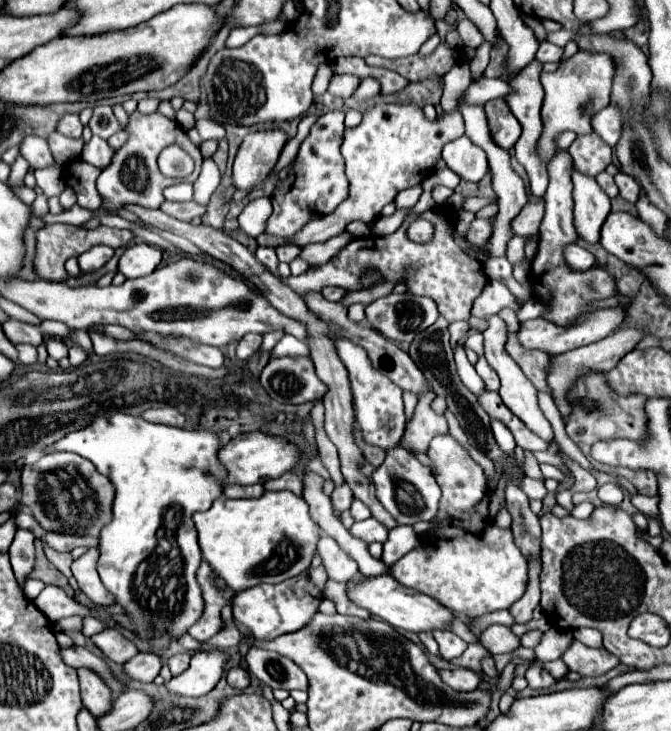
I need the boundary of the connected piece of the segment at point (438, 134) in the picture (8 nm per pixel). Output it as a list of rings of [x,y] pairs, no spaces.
[[[409,101],[409,103],[375,103],[373,107],[369,107],[363,113],[363,121],[361,121],[359,127],[345,129],[345,141],[341,143],[341,155],[345,157],[345,175],[349,179],[347,199],[329,217],[313,217],[313,221],[307,221],[305,227],[301,229],[301,233],[297,233],[297,237],[293,237],[293,241],[281,241],[281,237],[269,237],[269,233],[263,233],[255,239],[257,245],[277,249],[277,247],[289,243],[289,245],[303,247],[303,245],[309,245],[309,243],[327,241],[327,239],[335,237],[337,233],[343,233],[345,225],[349,221],[355,221],[355,219],[359,219],[363,223],[377,221],[381,217],[381,209],[387,203],[391,203],[399,191],[419,185],[425,177],[429,177],[435,171],[437,161],[441,159],[443,145],[463,135],[461,123],[463,121],[461,121],[461,111],[459,109],[455,109],[451,113],[443,113],[441,117],[435,117],[435,119],[427,119],[423,115],[423,111],[413,101]]]

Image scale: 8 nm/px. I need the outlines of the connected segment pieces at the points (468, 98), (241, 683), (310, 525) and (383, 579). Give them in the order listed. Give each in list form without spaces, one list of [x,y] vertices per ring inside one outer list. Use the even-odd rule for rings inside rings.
[[[481,77],[465,91],[464,100],[467,104],[484,105],[489,99],[504,98],[511,92],[509,84],[501,78]]]
[[[233,667],[233,669],[227,671],[227,683],[229,683],[231,687],[235,687],[235,689],[245,689],[245,687],[249,687],[251,677],[249,677],[249,673],[247,673],[245,669]]]
[[[265,491],[259,499],[227,499],[221,495],[213,501],[211,509],[195,513],[193,521],[199,531],[203,559],[235,593],[261,583],[281,583],[289,577],[297,577],[297,573],[305,573],[321,537],[319,525],[309,515],[309,505],[291,491]]]
[[[381,575],[381,577],[371,577],[371,579],[357,577],[349,581],[347,595],[357,607],[363,607],[371,615],[381,617],[385,623],[389,623],[395,629],[421,633],[421,631],[433,631],[433,629],[447,629],[447,625],[453,621],[453,615],[445,605],[441,605],[439,601],[433,601],[433,597],[425,593],[419,593],[415,589],[401,585],[391,575]]]

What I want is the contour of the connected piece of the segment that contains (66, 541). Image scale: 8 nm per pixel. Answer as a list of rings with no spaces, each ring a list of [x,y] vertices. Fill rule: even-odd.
[[[47,533],[45,543],[55,551],[73,551],[75,547],[97,547],[99,539],[95,537],[77,537],[77,535],[63,535],[63,533]]]

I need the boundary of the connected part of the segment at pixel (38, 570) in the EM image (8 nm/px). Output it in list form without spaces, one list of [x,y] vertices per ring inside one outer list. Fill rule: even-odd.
[[[39,539],[35,541],[35,547],[37,547],[37,559],[35,559],[35,569],[33,569],[31,577],[41,579],[45,585],[57,585],[57,587],[61,587],[69,597],[73,597],[73,589],[71,589],[71,585],[67,583],[67,577],[65,577],[53,563],[47,561],[47,557],[43,555],[43,547],[41,547],[41,541],[39,541]]]

